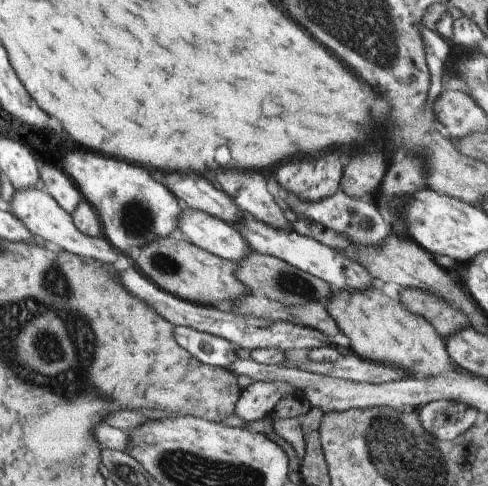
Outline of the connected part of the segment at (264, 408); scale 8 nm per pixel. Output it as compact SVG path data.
M253 381L240 391L239 400L235 401L234 414L245 423L261 420L264 416L272 416L272 411L287 394L294 394L296 390L285 384L275 381Z

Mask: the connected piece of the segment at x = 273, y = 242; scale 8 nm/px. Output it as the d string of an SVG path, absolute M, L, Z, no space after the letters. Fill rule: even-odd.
M242 212L239 214L241 218L237 218L237 222L233 222L231 226L243 236L247 246L253 251L261 254L275 256L298 268L301 272L307 272L315 278L319 278L326 282L333 290L355 290L355 292L365 292L367 288L372 288L370 277L367 270L363 270L361 266L357 266L357 262L349 260L347 256L343 256L341 252L327 248L319 242L315 242L313 238L307 236L299 236L293 230L279 230L277 226L267 226L261 220L255 220L251 214Z

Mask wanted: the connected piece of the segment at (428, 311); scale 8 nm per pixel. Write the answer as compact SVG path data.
M407 286L402 289L398 299L401 306L405 306L411 314L425 318L440 337L455 334L457 330L467 328L469 325L465 314L451 308L447 302L435 298L433 294L417 290L417 288L407 288Z

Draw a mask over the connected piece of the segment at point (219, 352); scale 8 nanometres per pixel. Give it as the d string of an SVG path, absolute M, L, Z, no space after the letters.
M175 326L171 334L173 334L173 340L183 350L187 350L203 364L225 368L227 364L239 360L238 355L235 354L237 346L227 342L225 338L219 338L207 332L197 332L191 326Z

